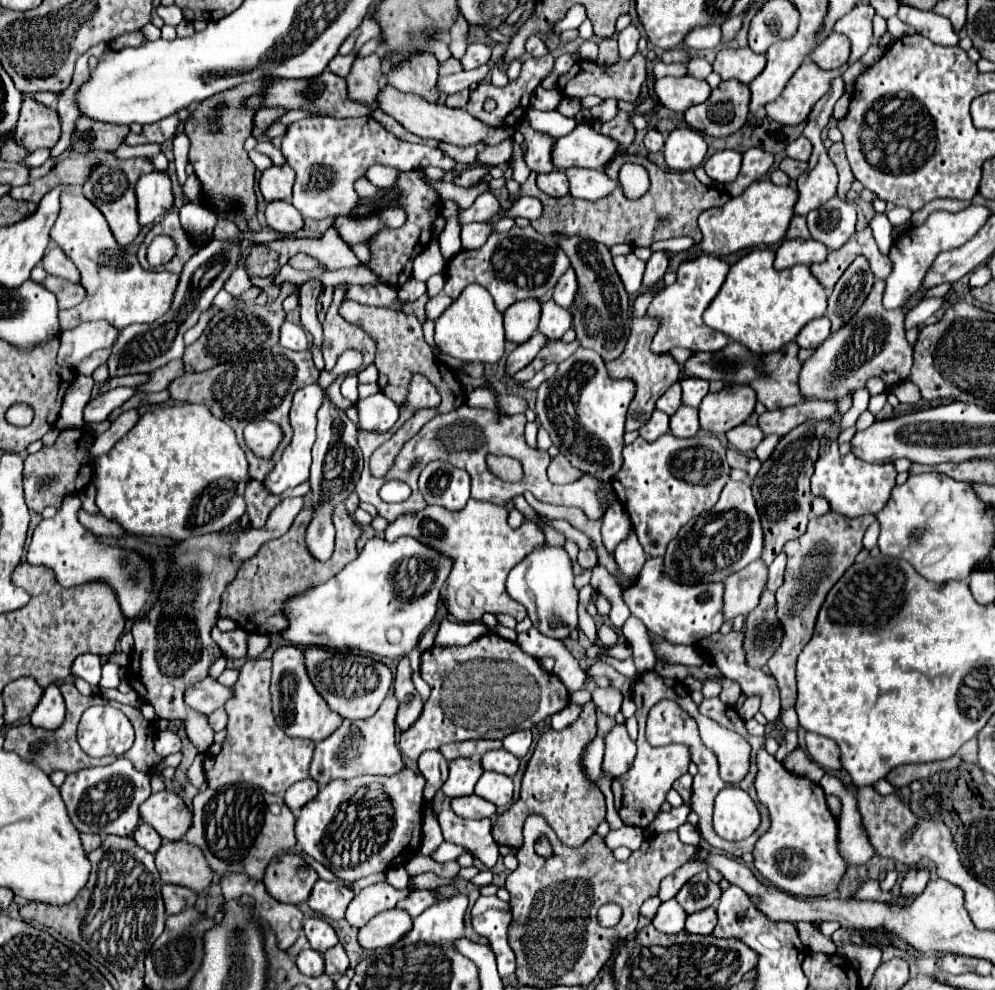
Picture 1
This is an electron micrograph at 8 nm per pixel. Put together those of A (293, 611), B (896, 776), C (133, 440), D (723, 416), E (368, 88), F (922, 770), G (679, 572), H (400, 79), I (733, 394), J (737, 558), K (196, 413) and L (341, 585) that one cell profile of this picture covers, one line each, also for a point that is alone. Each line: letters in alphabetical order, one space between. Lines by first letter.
A L
B F
C K
D I
E
G J
H

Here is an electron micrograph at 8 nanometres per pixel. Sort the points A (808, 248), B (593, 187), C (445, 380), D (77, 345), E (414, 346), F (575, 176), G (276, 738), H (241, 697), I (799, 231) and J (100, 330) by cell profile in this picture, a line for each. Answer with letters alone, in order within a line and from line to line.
A
B F
C E
D J
G H
I

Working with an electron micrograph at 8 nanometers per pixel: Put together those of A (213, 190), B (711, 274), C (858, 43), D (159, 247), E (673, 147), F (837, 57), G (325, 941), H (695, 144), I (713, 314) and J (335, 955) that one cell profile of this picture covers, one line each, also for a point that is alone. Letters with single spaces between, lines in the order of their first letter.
A
B
C
D
E H
F
G
I
J

